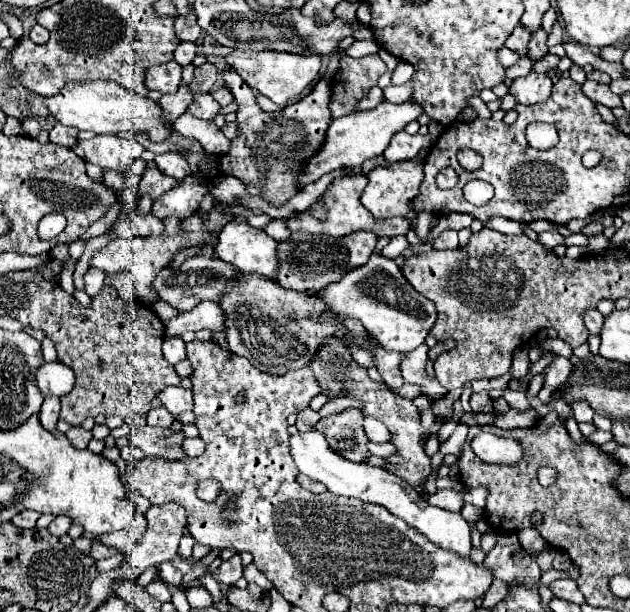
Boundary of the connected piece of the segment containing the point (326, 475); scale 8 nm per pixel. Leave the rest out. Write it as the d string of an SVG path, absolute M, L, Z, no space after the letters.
M316 430L294 434L290 438L290 454L292 454L292 458L294 458L294 462L296 462L296 466L302 474L326 484L326 488L330 492L340 494L340 496L358 498L362 502L384 506L394 516L402 518L408 526L416 528L420 534L424 534L436 546L458 554L462 560L470 558L470 552L472 552L472 538L470 538L472 536L472 524L466 522L462 518L462 514L458 514L458 512L450 512L450 510L444 510L444 508L430 506L426 500L420 498L420 494L412 486L408 486L406 480L402 480L394 472L384 470L380 466L356 464L356 462L350 462L350 460L338 456L336 452L330 450L324 436Z

